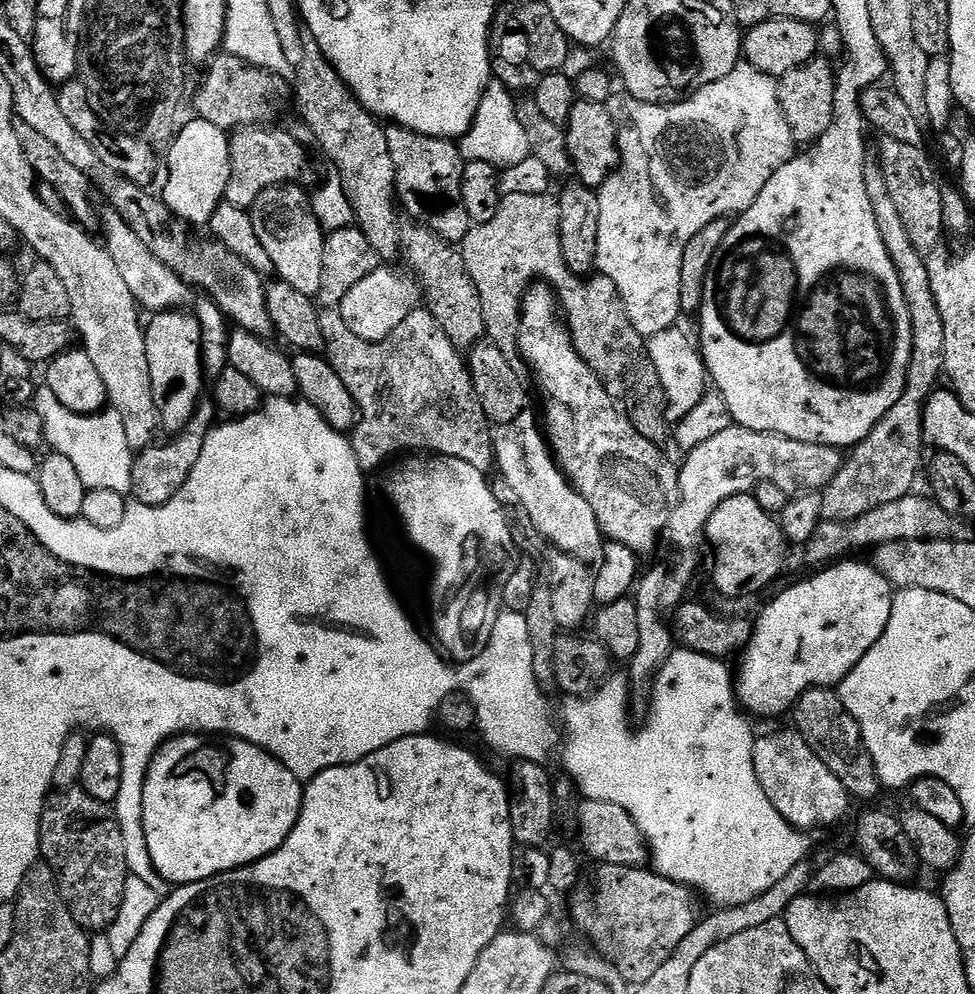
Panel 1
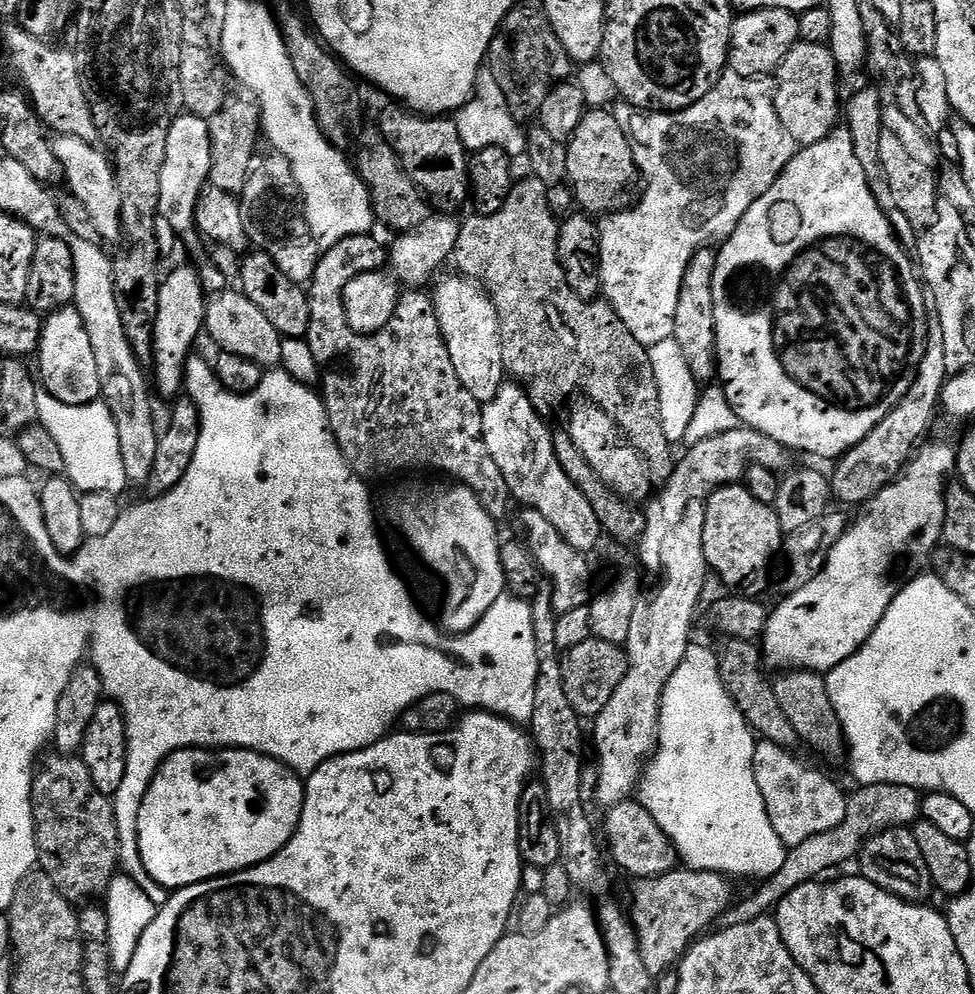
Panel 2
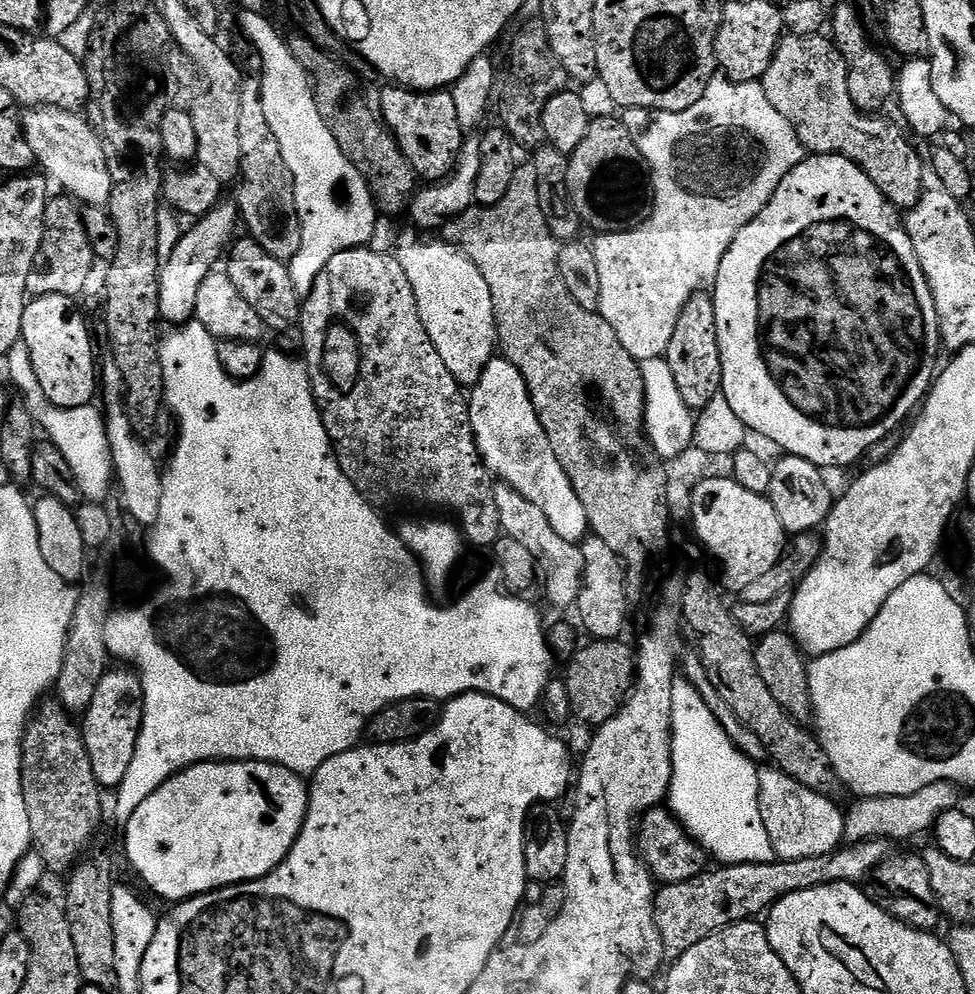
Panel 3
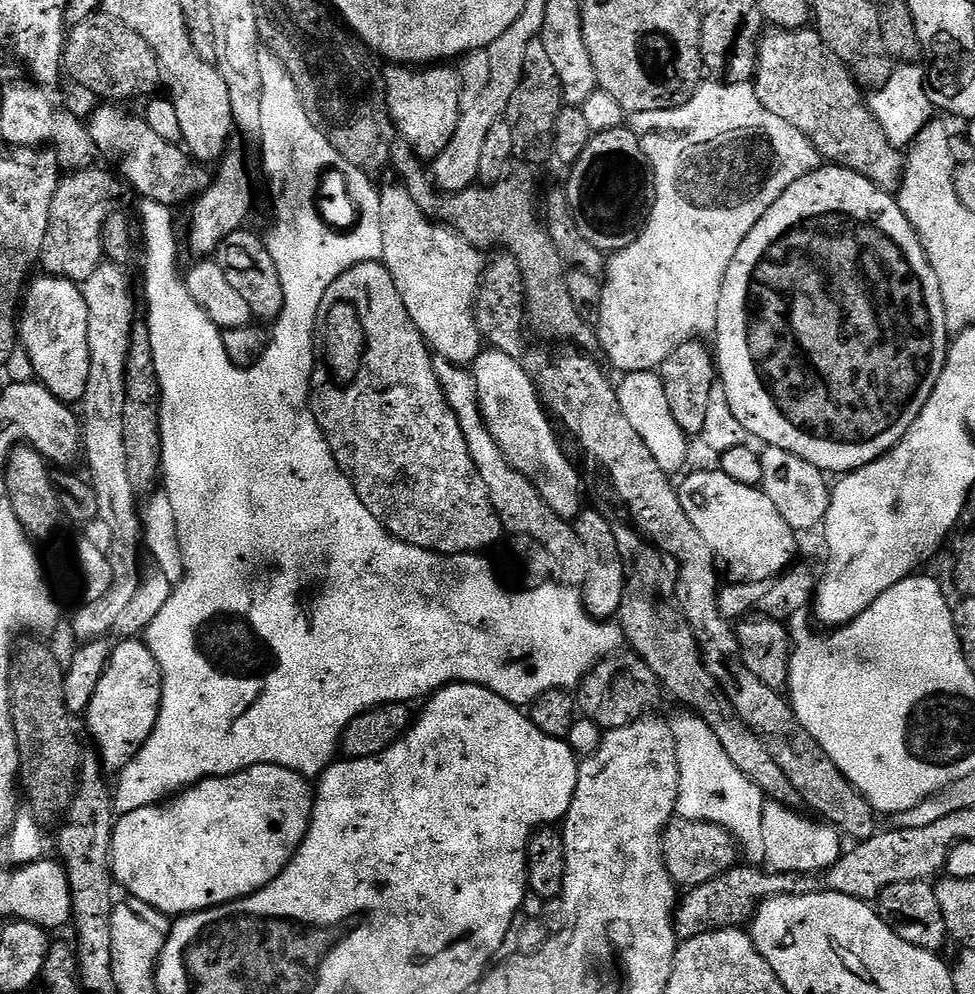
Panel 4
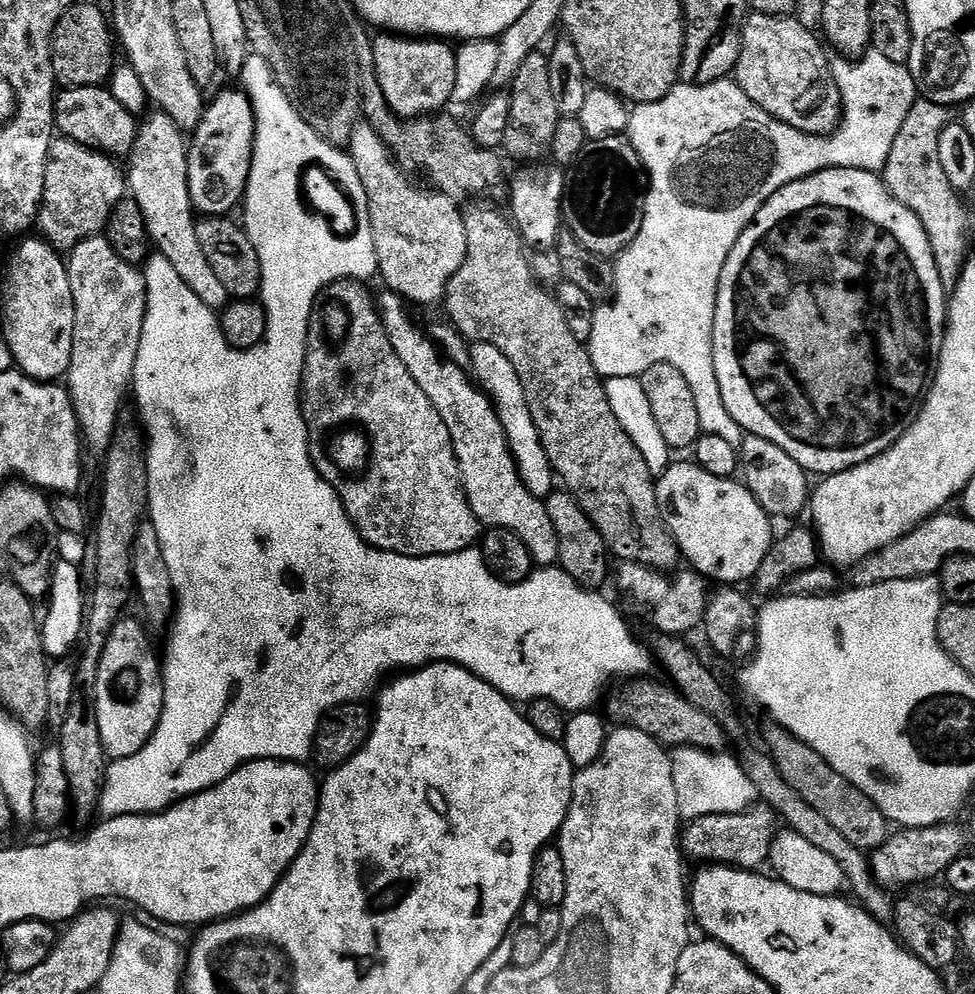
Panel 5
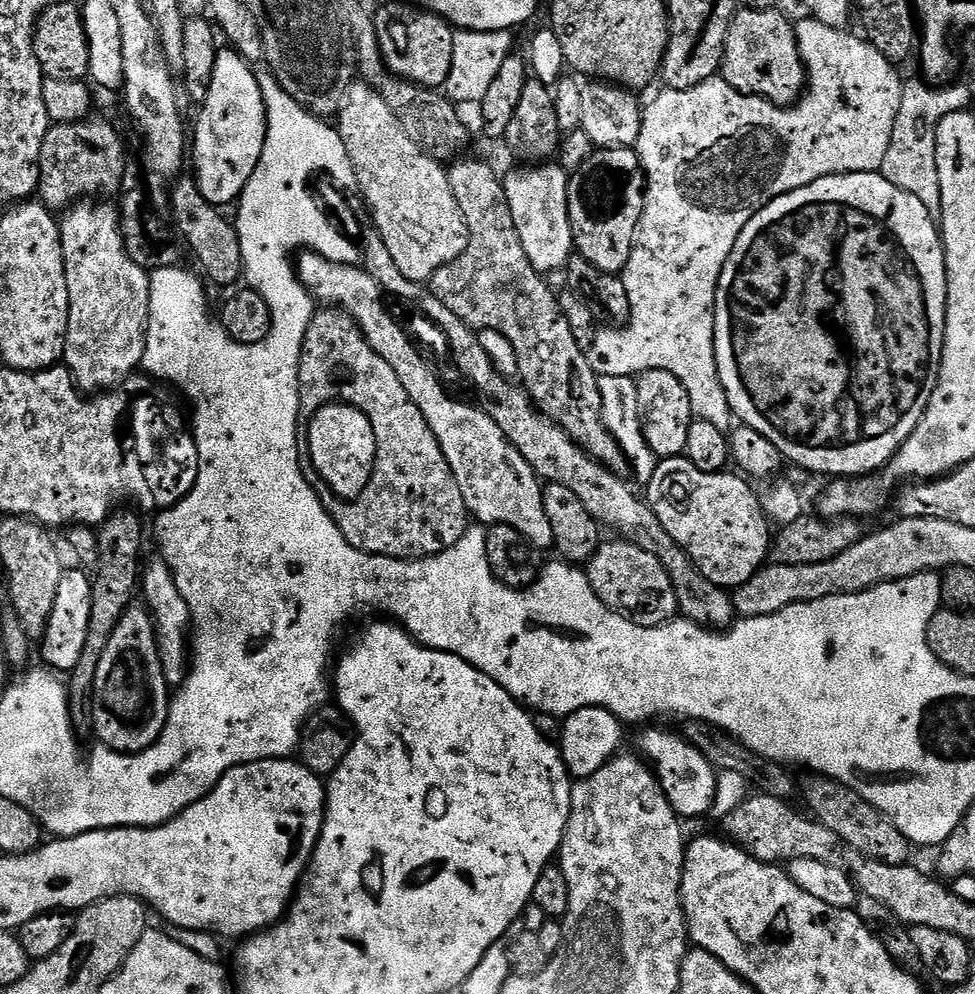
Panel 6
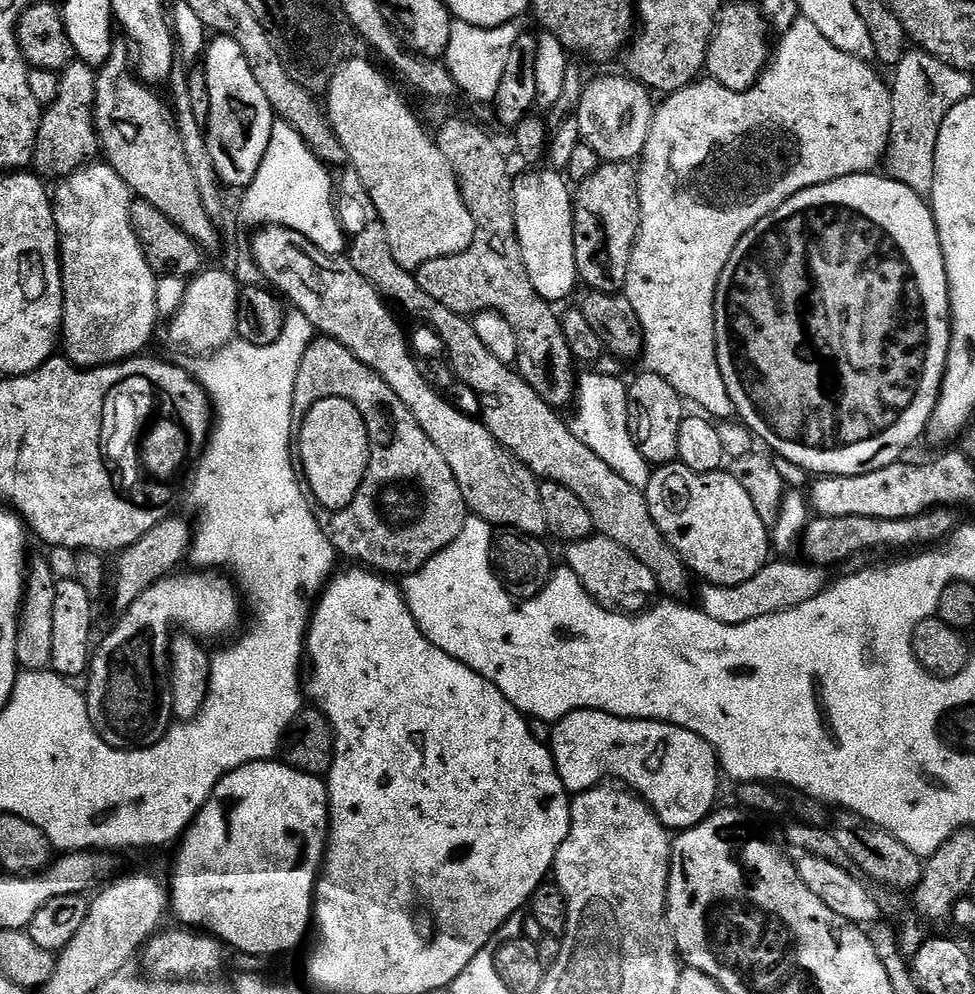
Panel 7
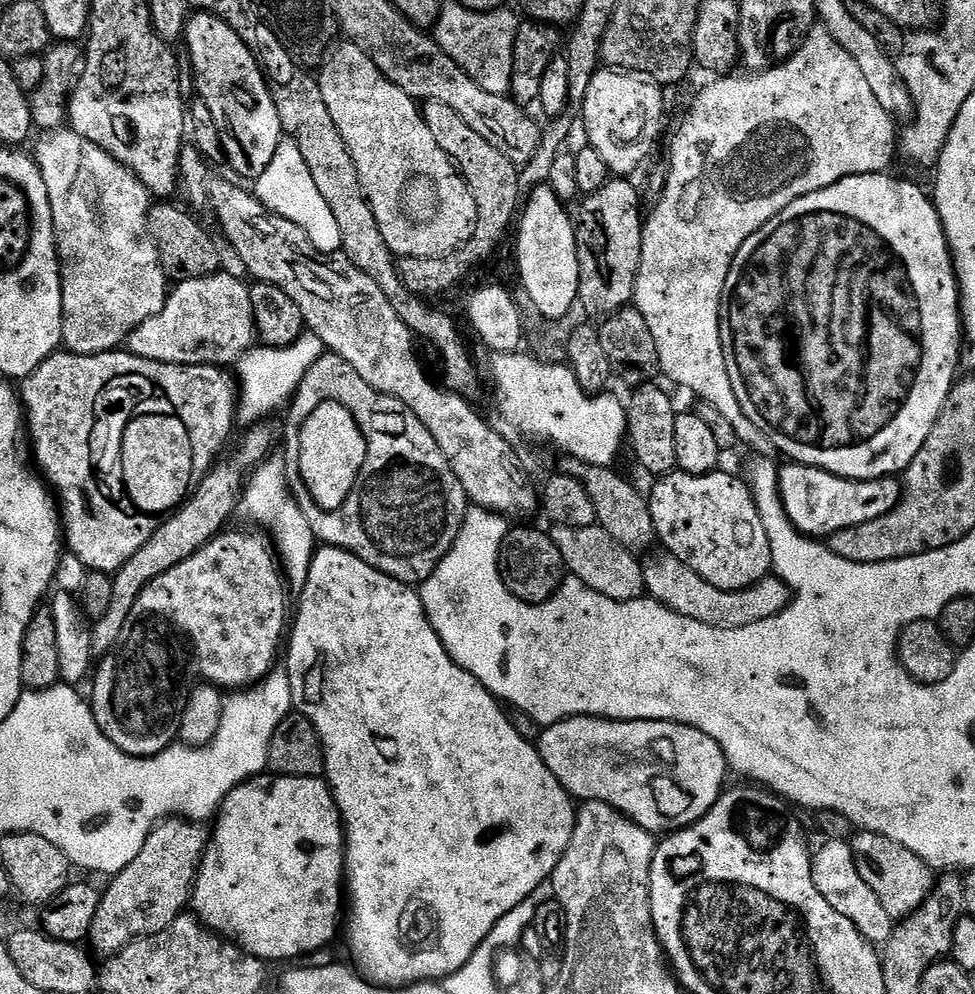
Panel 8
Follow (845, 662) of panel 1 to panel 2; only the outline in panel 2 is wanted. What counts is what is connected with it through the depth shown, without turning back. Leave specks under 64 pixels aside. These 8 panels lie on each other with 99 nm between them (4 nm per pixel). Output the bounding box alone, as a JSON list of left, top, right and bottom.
[762,444,957,674]

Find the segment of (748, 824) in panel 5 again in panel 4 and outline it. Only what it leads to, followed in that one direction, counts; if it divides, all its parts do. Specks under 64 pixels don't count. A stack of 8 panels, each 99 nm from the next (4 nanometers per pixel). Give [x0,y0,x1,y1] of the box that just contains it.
[662,814,738,890]

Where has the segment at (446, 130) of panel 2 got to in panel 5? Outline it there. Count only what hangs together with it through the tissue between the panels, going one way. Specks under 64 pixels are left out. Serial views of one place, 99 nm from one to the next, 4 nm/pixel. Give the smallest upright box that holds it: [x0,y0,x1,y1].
[370,34,457,121]

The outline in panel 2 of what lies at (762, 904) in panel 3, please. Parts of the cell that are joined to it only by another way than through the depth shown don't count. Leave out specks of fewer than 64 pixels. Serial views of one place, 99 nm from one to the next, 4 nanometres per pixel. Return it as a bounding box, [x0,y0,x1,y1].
[630,866,734,977]

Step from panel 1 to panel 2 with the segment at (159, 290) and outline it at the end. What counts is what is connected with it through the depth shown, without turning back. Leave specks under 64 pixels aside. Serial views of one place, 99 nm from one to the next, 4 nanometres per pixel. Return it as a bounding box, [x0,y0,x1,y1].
[51,135,122,241]

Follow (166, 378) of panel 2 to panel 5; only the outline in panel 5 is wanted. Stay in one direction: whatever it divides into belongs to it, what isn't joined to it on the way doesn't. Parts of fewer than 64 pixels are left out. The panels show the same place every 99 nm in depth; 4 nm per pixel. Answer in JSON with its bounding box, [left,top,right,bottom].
[188,95,256,216]

